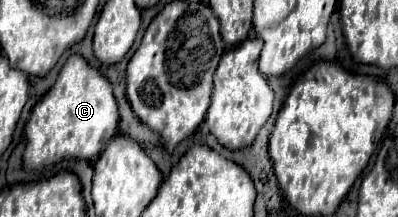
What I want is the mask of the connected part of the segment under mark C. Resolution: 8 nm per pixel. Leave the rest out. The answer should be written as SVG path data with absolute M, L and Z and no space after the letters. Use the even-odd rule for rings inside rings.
M71 54L63 64L55 84L35 104L31 118L25 126L25 168L37 170L41 166L55 164L61 158L95 160L109 142L109 138L117 134L117 124L119 112L111 82L95 68L91 68L83 56Z

